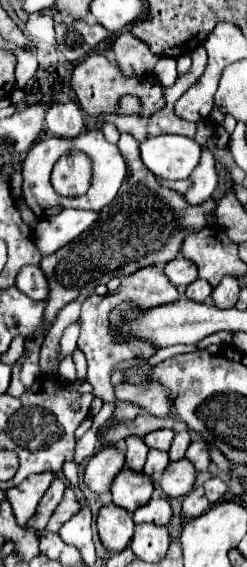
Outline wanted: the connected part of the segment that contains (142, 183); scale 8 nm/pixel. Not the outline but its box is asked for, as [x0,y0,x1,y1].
[40,135,216,321]

